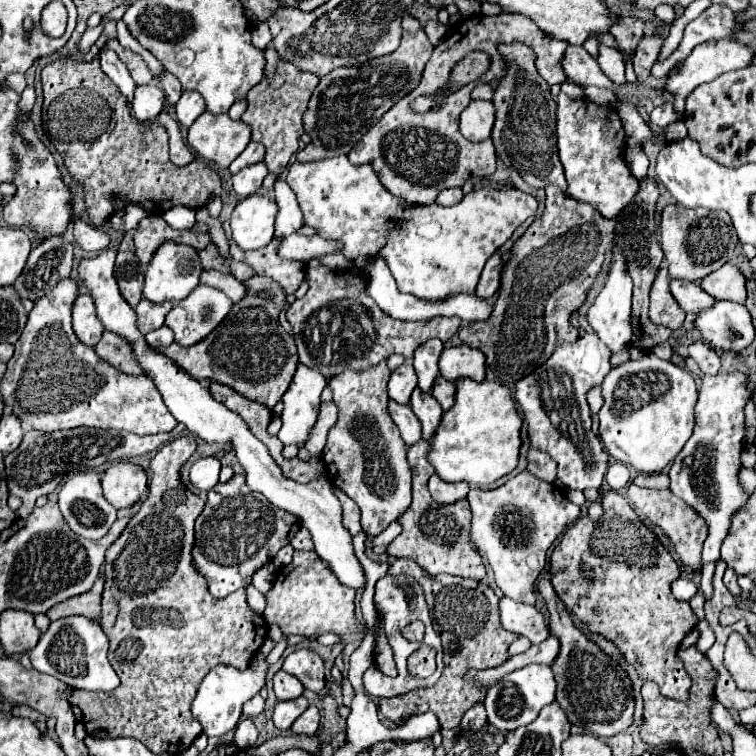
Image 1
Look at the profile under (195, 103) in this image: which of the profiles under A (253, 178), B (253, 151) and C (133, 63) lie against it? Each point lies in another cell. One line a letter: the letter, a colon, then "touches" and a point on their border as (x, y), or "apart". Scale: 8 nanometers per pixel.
A: apart
B: apart
C: apart

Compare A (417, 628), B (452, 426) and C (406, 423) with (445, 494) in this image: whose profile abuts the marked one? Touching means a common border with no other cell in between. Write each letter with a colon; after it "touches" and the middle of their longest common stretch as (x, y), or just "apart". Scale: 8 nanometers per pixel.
A: apart
B: touches (451, 481)
C: apart

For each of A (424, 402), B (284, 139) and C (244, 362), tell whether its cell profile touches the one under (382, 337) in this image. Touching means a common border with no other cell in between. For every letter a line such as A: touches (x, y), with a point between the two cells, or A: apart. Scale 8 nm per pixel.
A: apart
B: apart
C: touches (295, 346)

